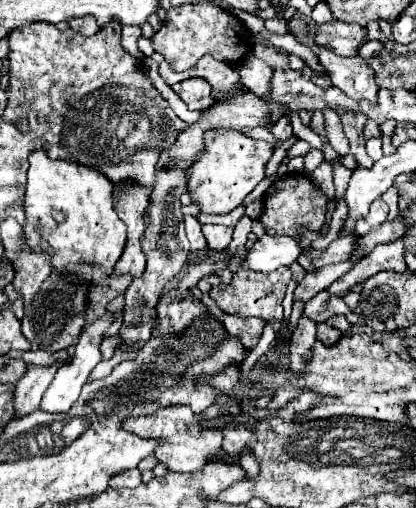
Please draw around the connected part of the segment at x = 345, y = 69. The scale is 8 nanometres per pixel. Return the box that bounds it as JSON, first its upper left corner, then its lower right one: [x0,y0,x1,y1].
[318,48,380,102]

